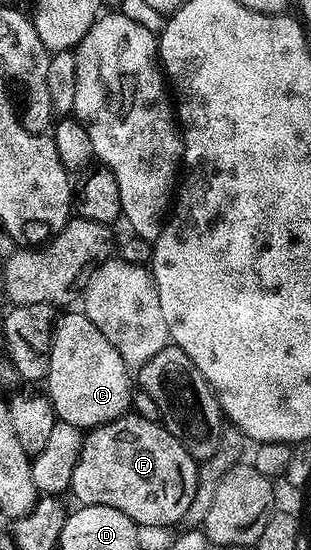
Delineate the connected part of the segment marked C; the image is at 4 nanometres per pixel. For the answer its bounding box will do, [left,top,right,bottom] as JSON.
[45,311,133,431]

